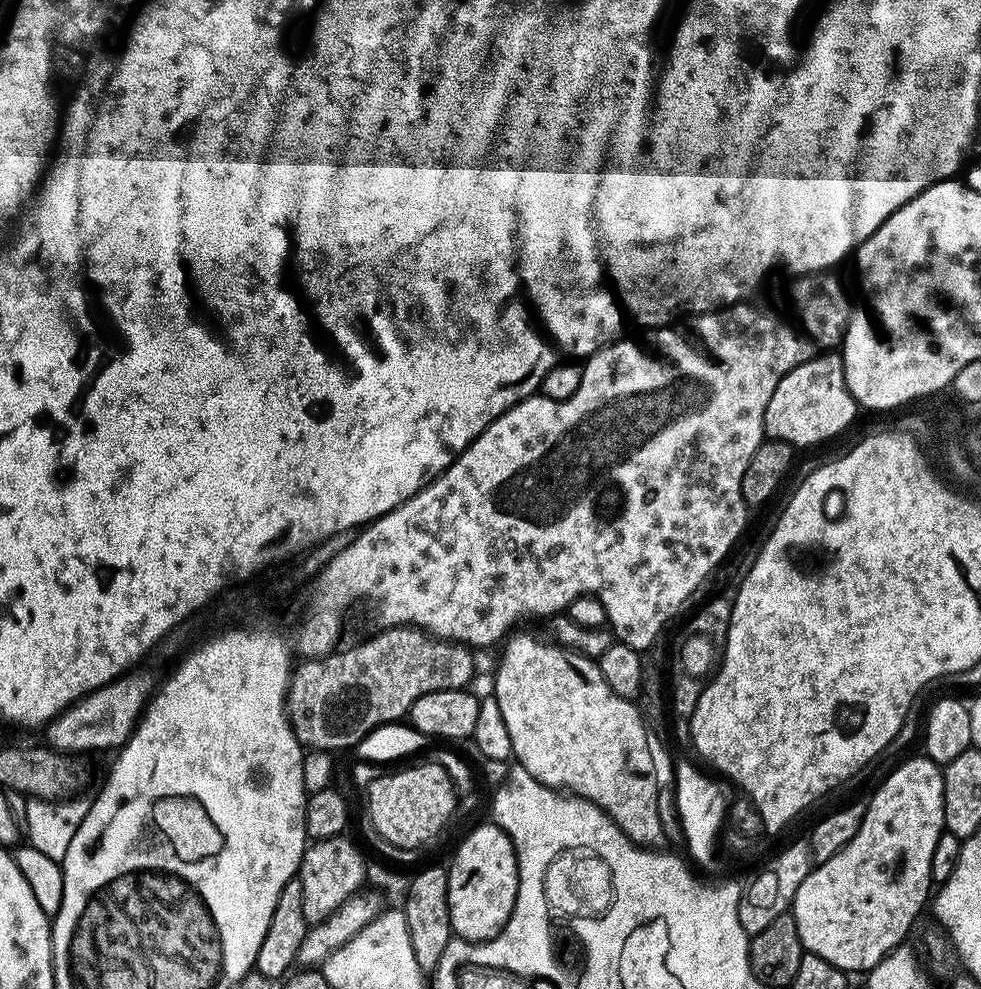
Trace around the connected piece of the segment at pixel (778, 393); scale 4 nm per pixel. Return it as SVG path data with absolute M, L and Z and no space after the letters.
M833 350L799 364L790 374L778 382L764 415L764 435L797 449L832 440L839 432L844 432L852 424L858 413L856 400L846 386L844 377L844 357Z

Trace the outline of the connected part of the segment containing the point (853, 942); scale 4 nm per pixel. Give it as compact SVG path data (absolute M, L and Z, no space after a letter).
M927 758L919 759L920 760L908 760L905 764L898 765L897 768L881 782L880 789L872 796L872 801L867 801L858 834L854 834L854 838L850 838L848 845L842 850L838 850L838 854L834 854L834 858L821 860L813 867L812 871L809 872L808 876L802 882L802 886L798 886L798 894L792 903L790 911L794 922L798 926L798 938L804 944L804 951L818 954L818 958L826 958L826 962L838 966L846 973L867 973L875 964L882 962L884 956L887 956L888 953L892 952L895 948L901 947L901 945L905 943L904 935L911 930L912 923L919 918L920 911L922 911L923 908L925 911L926 905L929 903L930 893L934 888L932 875L930 874L930 858L934 858L934 846L938 846L938 838L941 832L945 831L944 773L941 765Z

